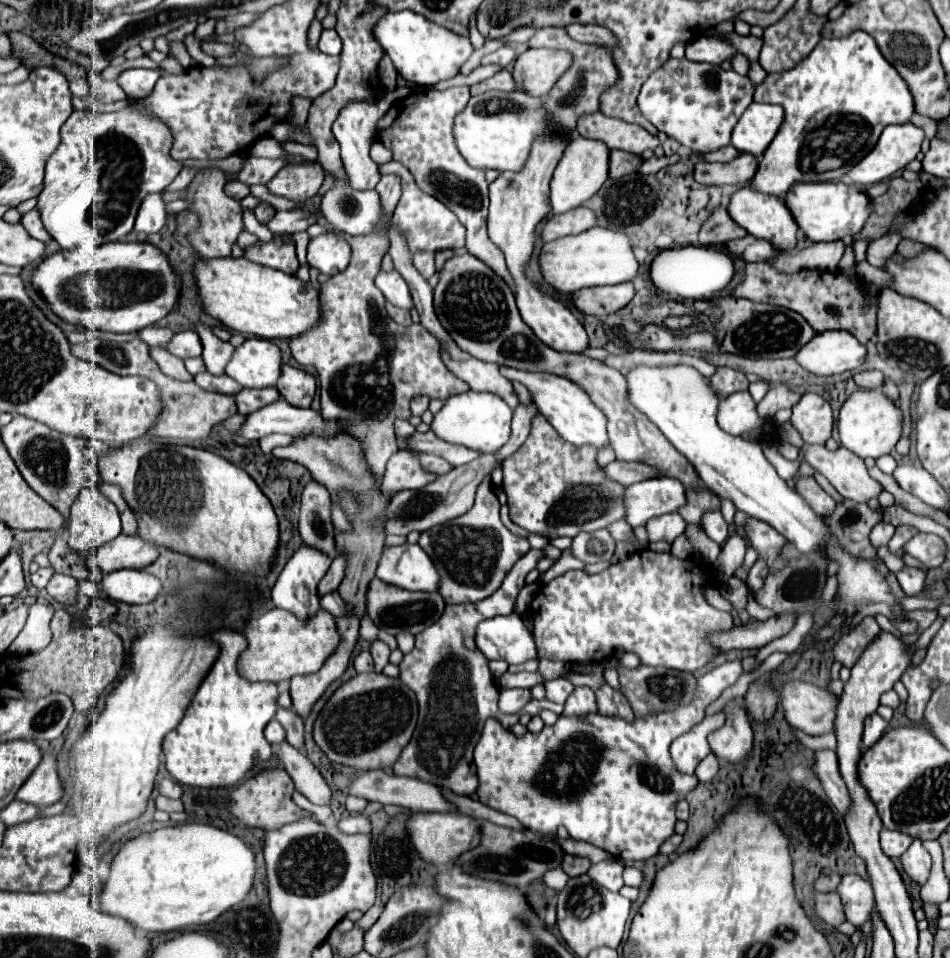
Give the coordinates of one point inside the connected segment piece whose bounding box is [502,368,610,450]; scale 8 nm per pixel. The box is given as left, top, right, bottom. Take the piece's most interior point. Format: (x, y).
(567, 407)

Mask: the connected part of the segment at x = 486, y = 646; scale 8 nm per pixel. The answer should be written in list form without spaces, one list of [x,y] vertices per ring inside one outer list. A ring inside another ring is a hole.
[[[516,612],[494,620],[484,620],[484,624],[478,626],[476,640],[478,650],[488,660],[504,660],[508,664],[540,660],[534,636]]]

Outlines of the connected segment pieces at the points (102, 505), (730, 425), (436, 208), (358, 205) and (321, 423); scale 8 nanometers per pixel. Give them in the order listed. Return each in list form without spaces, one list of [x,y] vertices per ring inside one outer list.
[[[98,486],[84,488],[80,492],[80,496],[76,498],[76,502],[72,504],[72,510],[70,510],[66,534],[68,534],[68,538],[66,538],[68,548],[72,548],[74,552],[84,552],[86,556],[94,554],[102,544],[114,540],[120,534],[118,510],[114,508],[114,504],[110,500],[106,500],[106,496],[100,494]]]
[[[734,392],[722,400],[718,412],[718,426],[728,430],[730,434],[742,436],[754,432],[762,436],[762,440],[770,440],[776,436],[776,426],[770,418],[760,418],[756,410],[756,402],[750,392]]]
[[[386,162],[380,166],[380,174],[398,174],[402,180],[402,206],[398,206],[398,216],[394,216],[392,222],[400,232],[404,232],[406,242],[410,246],[410,254],[438,252],[438,250],[446,250],[446,248],[464,248],[466,246],[464,244],[466,228],[444,204],[438,204],[438,200],[434,196],[424,194],[416,186],[408,168],[404,168],[398,162]]]
[[[338,180],[324,194],[320,210],[340,232],[350,236],[374,232],[374,224],[384,216],[378,192],[360,192],[348,180]]]
[[[278,400],[248,414],[244,424],[234,434],[246,440],[260,440],[272,432],[290,434],[290,436],[298,436],[298,434],[332,436],[336,434],[336,430],[342,430],[342,428],[338,428],[338,424],[326,424],[326,420],[322,420],[318,412],[310,408],[300,410],[286,404],[284,400]]]

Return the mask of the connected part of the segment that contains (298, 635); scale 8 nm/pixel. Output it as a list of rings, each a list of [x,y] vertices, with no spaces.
[[[268,608],[258,616],[250,618],[242,634],[248,640],[248,648],[238,658],[238,674],[250,682],[274,682],[274,684],[290,680],[296,674],[316,672],[340,640],[334,616],[326,610],[320,610],[318,616],[310,620],[310,624],[298,624],[298,620],[290,616],[290,612]]]

